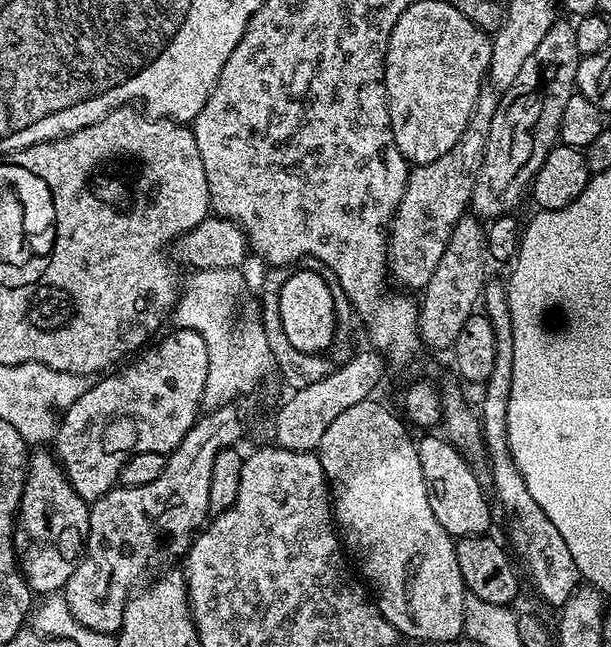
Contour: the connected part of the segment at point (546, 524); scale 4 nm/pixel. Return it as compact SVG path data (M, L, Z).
M485 279L482 293L482 312L483 315L490 318L490 326L494 326L494 338L496 339L494 371L492 371L490 378L482 386L484 397L480 400L480 408L478 404L480 431L483 435L486 449L486 464L492 467L492 488L496 491L497 500L495 500L495 503L498 508L498 503L500 503L500 508L504 511L505 518L508 519L508 536L512 539L513 546L516 547L517 553L515 552L515 555L518 560L518 555L520 555L521 561L519 560L519 563L522 568L522 563L524 563L524 568L528 571L528 576L532 579L532 584L536 587L537 594L548 604L563 606L573 592L581 587L582 577L578 570L578 562L574 562L574 558L570 554L570 546L566 546L566 542L562 539L562 534L558 534L558 526L554 526L554 522L550 522L550 518L546 518L546 510L542 510L542 506L538 506L538 502L534 502L534 498L530 495L530 490L527 488L526 482L510 454L510 442L508 441L508 431L506 430L506 414L508 413L508 403L510 402L510 382L514 374L514 322L510 318L508 286L503 279Z

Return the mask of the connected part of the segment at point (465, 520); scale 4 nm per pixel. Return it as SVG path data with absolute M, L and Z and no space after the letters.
M436 434L421 435L424 437L416 440L416 449L418 450L418 462L422 462L422 478L426 478L426 494L430 498L430 510L434 510L434 518L438 518L438 526L442 526L442 530L446 530L446 534L453 538L485 535L492 524L493 505L490 500L490 505L488 505L488 500L484 497L484 488L480 485L475 470L472 469L475 467L443 435L432 435Z

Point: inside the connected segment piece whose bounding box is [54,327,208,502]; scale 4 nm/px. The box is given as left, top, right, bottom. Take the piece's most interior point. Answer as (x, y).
(150, 405)

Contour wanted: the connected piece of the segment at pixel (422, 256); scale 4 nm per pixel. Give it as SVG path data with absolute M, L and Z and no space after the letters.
M485 86L480 89L474 110L470 114L470 122L466 122L466 130L462 130L462 138L442 154L442 158L434 158L429 164L415 165L408 173L406 190L402 202L396 207L390 225L390 243L388 245L388 270L391 279L396 279L401 289L422 290L426 282L430 282L430 274L438 266L446 246L450 242L450 234L456 223L469 211L472 202L472 191L478 178L478 170L482 166L482 158L486 150L486 138L490 138L490 122L494 122L494 110L498 110L500 96L497 89Z

